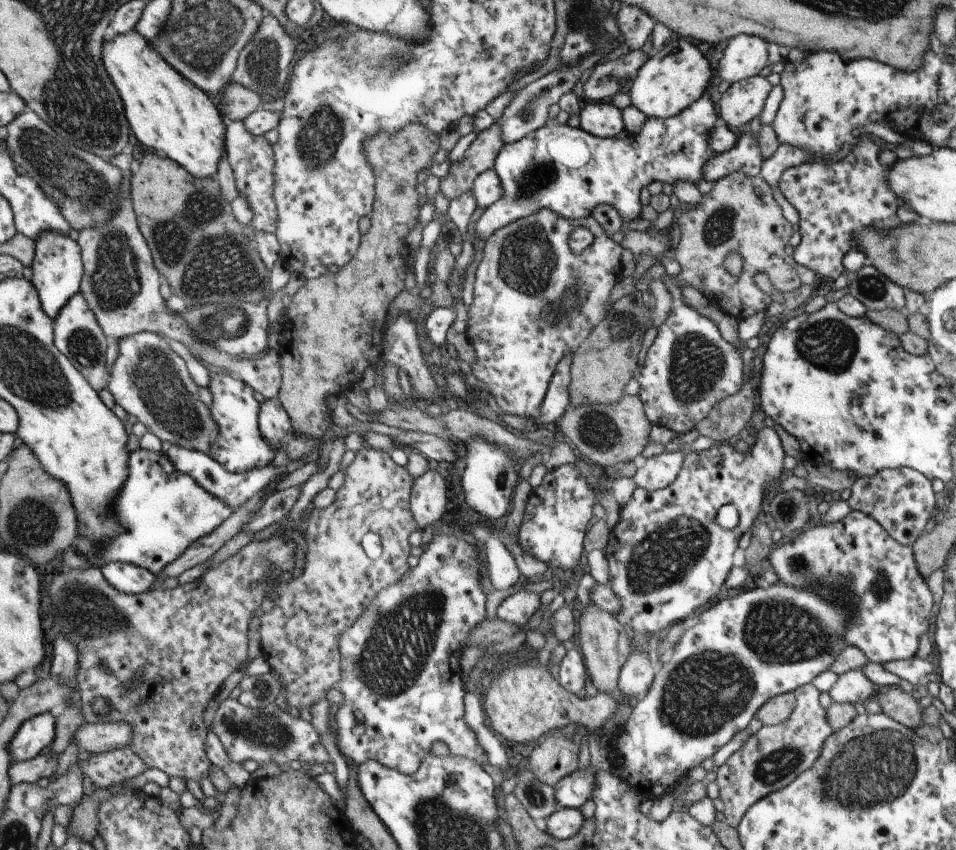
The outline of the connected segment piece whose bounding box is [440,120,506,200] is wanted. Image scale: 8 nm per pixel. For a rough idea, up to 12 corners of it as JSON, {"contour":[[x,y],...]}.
{"contour":[[500,122],[478,134],[450,164],[440,192],[452,200],[491,170],[502,142]]}

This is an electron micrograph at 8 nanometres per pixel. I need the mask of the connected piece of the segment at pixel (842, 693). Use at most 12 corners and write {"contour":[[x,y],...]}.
{"contour":[[857,669],[840,674],[828,694],[834,703],[876,698],[878,686]]}

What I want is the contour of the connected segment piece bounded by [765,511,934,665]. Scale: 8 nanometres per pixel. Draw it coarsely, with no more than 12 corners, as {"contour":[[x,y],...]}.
{"contour":[[872,516],[811,522],[765,563],[850,608],[844,644],[910,660],[934,604]]}

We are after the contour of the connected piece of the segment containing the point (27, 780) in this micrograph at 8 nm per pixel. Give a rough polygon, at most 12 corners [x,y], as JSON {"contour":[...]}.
{"contour":[[58,754],[37,755],[13,762],[11,785],[49,778],[58,767]]}

